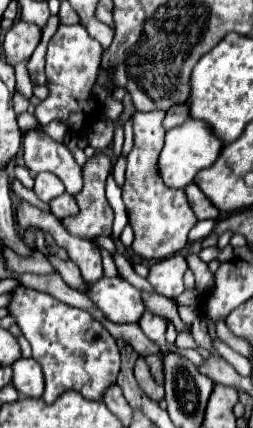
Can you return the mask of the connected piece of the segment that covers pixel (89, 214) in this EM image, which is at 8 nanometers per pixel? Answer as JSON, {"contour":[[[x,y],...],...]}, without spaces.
{"contour":[[[103,152],[87,158],[87,162],[83,166],[83,188],[81,188],[81,192],[77,192],[77,196],[73,196],[77,200],[79,212],[77,212],[77,216],[67,216],[61,220],[61,224],[65,226],[65,230],[71,236],[77,236],[83,240],[95,240],[99,236],[111,236],[113,208],[109,206],[109,202],[105,198],[105,178],[109,174],[109,168],[111,168],[109,156]]]}

